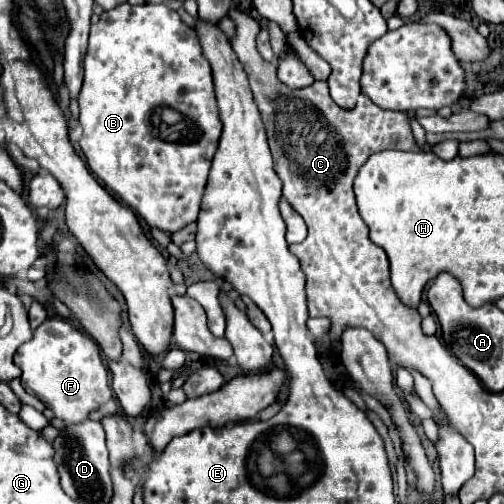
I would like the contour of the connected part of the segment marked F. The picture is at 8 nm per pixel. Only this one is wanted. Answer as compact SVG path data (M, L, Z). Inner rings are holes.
M48 318L38 326L32 338L18 348L14 364L22 370L20 382L26 392L40 398L56 418L64 422L84 422L102 404L112 400L108 370L102 364L98 344L64 318Z

